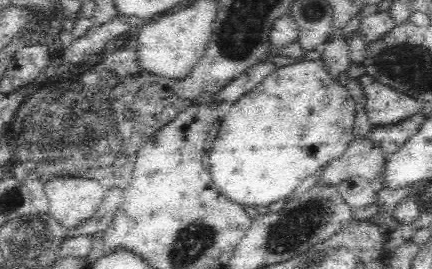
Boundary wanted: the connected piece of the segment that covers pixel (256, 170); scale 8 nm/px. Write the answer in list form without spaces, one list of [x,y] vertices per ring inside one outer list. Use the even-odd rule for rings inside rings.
[[[323,56],[314,60],[293,63],[292,65],[279,68],[275,67],[274,71],[263,78],[259,86],[255,87],[255,90],[248,92],[243,98],[239,99],[237,104],[228,107],[227,114],[222,118],[218,136],[215,138],[213,148],[210,149],[211,151],[205,159],[206,168],[208,169],[211,182],[216,192],[219,192],[223,199],[227,199],[231,203],[240,205],[241,207],[269,207],[270,204],[272,205],[275,202],[279,203],[280,200],[288,198],[308,176],[315,174],[321,168],[325,168],[331,160],[335,160],[336,157],[343,154],[343,150],[347,148],[347,144],[354,139],[352,134],[354,116],[359,107],[359,104],[351,98],[351,95],[349,95],[345,88],[329,78]]]

